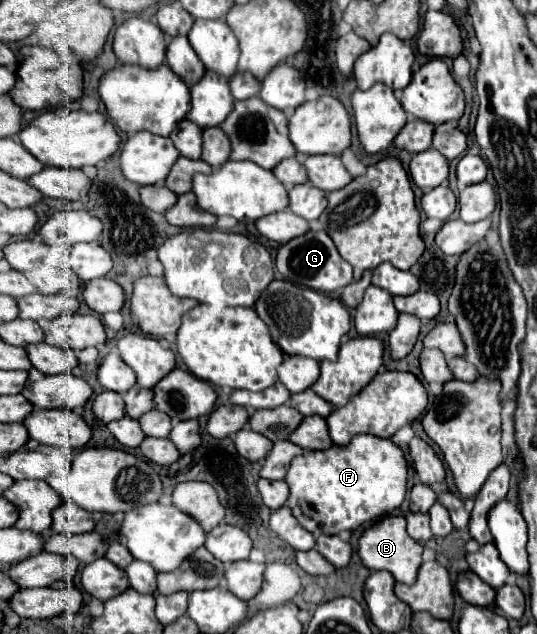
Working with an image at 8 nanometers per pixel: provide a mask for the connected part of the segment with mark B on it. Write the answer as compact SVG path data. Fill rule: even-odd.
M383 516L381 520L373 522L359 538L359 556L369 570L387 570L395 576L397 582L413 584L417 580L417 570L421 566L423 546L407 534L405 526L405 516Z

